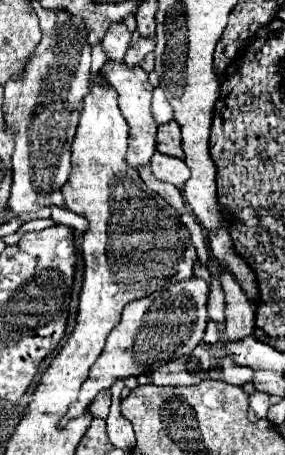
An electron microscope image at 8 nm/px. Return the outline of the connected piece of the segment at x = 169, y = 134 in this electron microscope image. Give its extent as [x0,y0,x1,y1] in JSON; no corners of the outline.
[156,121,182,159]

